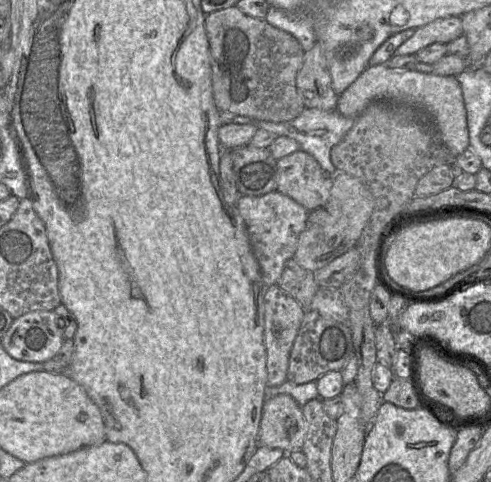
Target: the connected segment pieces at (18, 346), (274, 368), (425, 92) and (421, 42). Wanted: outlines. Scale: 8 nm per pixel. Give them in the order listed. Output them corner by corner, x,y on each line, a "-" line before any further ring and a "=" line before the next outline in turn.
31,311
15,319
7,332
1,338
5,351
18,361
43,363
55,357
63,343
63,330
57,323
58,315
54,311
=
278,285
265,288
263,337
266,348
267,385
279,386
287,381
290,351
304,314
305,309
=
386,65
367,66
358,78
338,95
336,110
345,117
358,117
371,103
416,106
433,119
453,159
470,148
462,89
455,76
441,76
411,70
393,70
=
446,17
436,19
417,28
412,37
405,41
394,55
415,55
419,50
434,44
447,44
463,35
460,17

